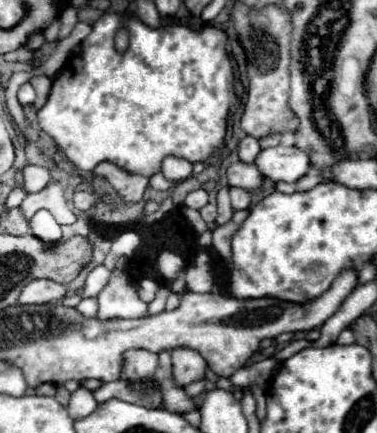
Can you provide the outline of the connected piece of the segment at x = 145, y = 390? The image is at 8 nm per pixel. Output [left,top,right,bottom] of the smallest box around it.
[95,382,161,408]

